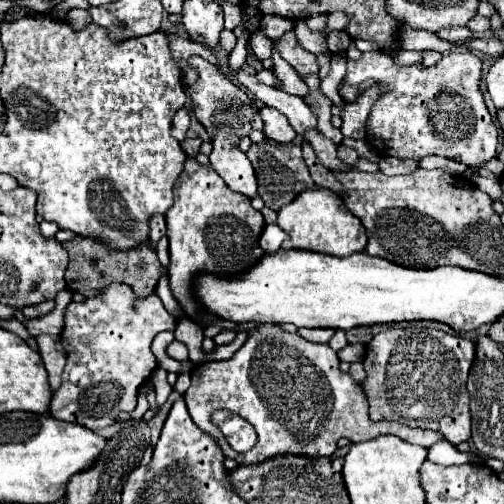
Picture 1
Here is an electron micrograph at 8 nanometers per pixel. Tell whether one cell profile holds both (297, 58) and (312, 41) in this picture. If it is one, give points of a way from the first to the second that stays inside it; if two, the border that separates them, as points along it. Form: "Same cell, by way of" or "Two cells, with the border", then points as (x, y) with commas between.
Two cells, with the border (294, 28), (298, 42), (308, 52), (311, 52), (312, 54), (316, 55)

